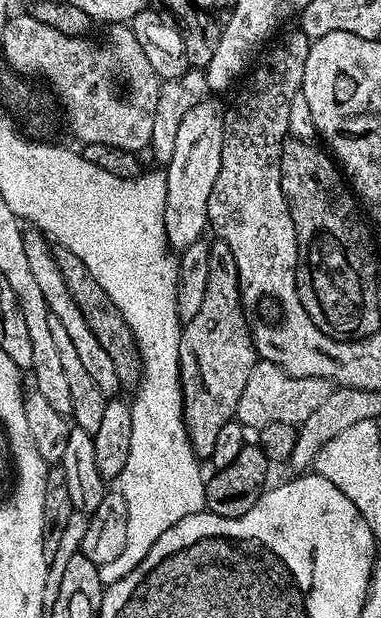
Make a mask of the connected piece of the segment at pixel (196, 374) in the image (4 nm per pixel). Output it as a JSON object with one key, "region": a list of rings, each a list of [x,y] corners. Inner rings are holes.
{"region":[[[220,240],[209,242],[211,252],[211,272],[207,275],[207,293],[203,295],[203,305],[199,312],[184,323],[179,340],[179,368],[181,369],[181,399],[185,405],[185,427],[189,433],[189,443],[198,459],[212,459],[215,452],[215,440],[223,424],[234,421],[239,404],[239,396],[243,396],[243,388],[247,385],[247,376],[251,376],[251,368],[259,361],[257,350],[253,347],[253,335],[249,329],[249,318],[241,305],[241,285],[237,279],[237,265],[231,248]]]}

